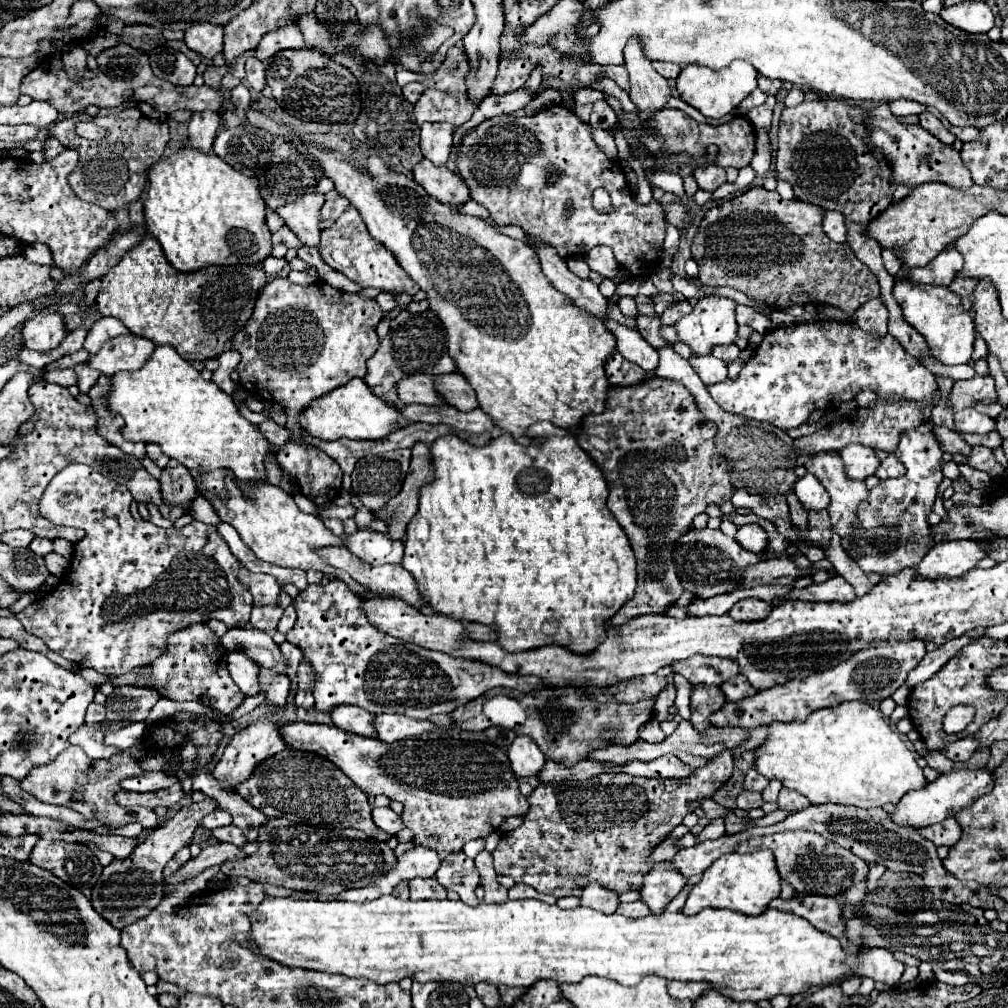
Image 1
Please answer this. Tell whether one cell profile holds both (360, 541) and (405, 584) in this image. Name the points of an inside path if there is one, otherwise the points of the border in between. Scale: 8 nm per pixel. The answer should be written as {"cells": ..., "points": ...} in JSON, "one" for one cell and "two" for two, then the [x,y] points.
{"cells":"two","points":[[346,547],[353,554],[359,556],[361,560],[364,560],[368,564],[376,566],[383,566],[383,564],[401,564]]}

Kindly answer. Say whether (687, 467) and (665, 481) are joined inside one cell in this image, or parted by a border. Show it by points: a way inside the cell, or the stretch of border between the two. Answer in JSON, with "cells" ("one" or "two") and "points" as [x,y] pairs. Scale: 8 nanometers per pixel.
{"cells":"one","points":[[679,466],[658,470]]}

